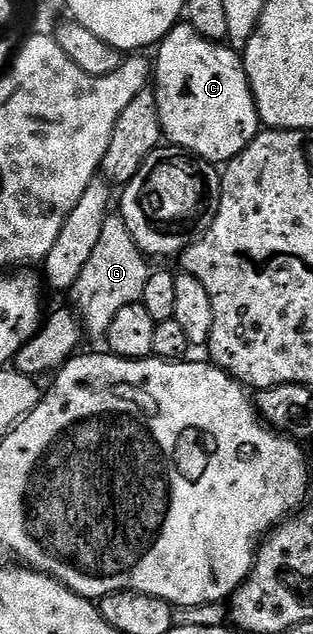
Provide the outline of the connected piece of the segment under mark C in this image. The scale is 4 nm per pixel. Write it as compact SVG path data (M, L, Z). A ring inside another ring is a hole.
M179 22L170 32L161 39L160 44L156 45L155 53L157 52L157 64L155 60L155 95L157 97L157 109L159 110L159 122L161 123L162 137L172 147L178 150L184 150L186 153L192 154L213 166L224 166L230 160L239 155L251 141L257 137L258 132L262 131L263 125L257 107L255 106L255 98L253 91L249 85L249 79L245 73L245 61L234 49L230 48L228 43L208 40L203 38L190 24Z

